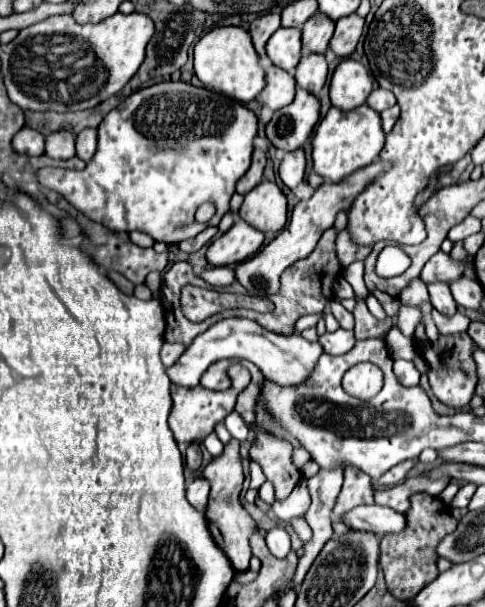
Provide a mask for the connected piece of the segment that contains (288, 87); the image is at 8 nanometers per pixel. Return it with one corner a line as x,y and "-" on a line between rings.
269,66
265,70
265,88
261,92
263,102
271,110
279,110
283,106
289,106
295,96
295,78
277,66

